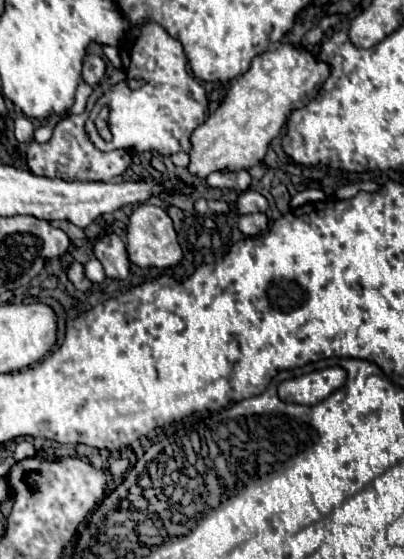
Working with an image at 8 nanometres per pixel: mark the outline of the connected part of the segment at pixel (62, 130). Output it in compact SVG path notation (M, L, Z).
M100 86L96 88L96 92L90 98L90 104L86 108L86 112L82 114L68 114L64 116L56 128L54 134L48 142L38 144L38 142L30 142L28 150L26 150L26 164L28 168L38 174L38 176L50 176L50 178L64 178L64 180L102 180L102 182L110 182L112 178L124 174L124 170L130 166L130 154L126 150L112 150L112 152L100 152L96 150L96 146L88 140L86 132L84 132L84 122L88 118L90 106L94 104L94 98L98 98L102 94Z

